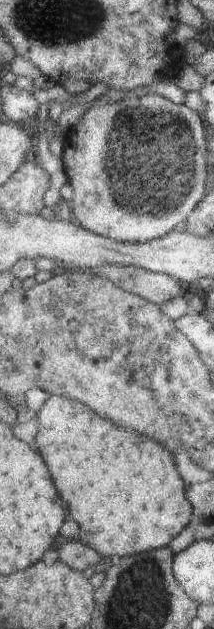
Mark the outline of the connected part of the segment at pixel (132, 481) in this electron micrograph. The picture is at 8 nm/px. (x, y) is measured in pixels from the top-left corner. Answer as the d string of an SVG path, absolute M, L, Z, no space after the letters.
M50 396L42 408L42 432L38 434L38 450L46 458L58 492L70 506L72 518L80 524L80 538L86 546L100 554L103 561L110 556L132 556L170 546L170 543L190 524L192 506L186 498L186 484L178 472L174 456L164 444L124 430L100 418L94 410L76 400Z

